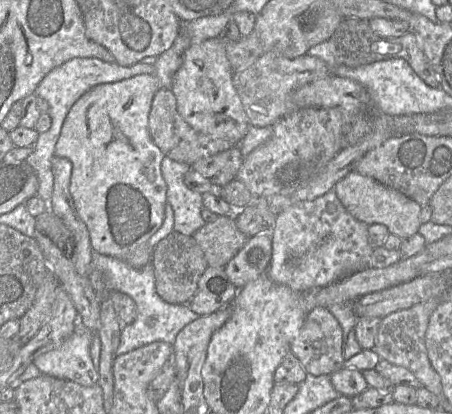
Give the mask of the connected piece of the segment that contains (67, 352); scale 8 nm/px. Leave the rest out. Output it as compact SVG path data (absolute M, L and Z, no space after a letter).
M78 321L73 334L59 348L39 355L33 363L41 374L93 386L99 380L90 357L93 336L94 332Z

